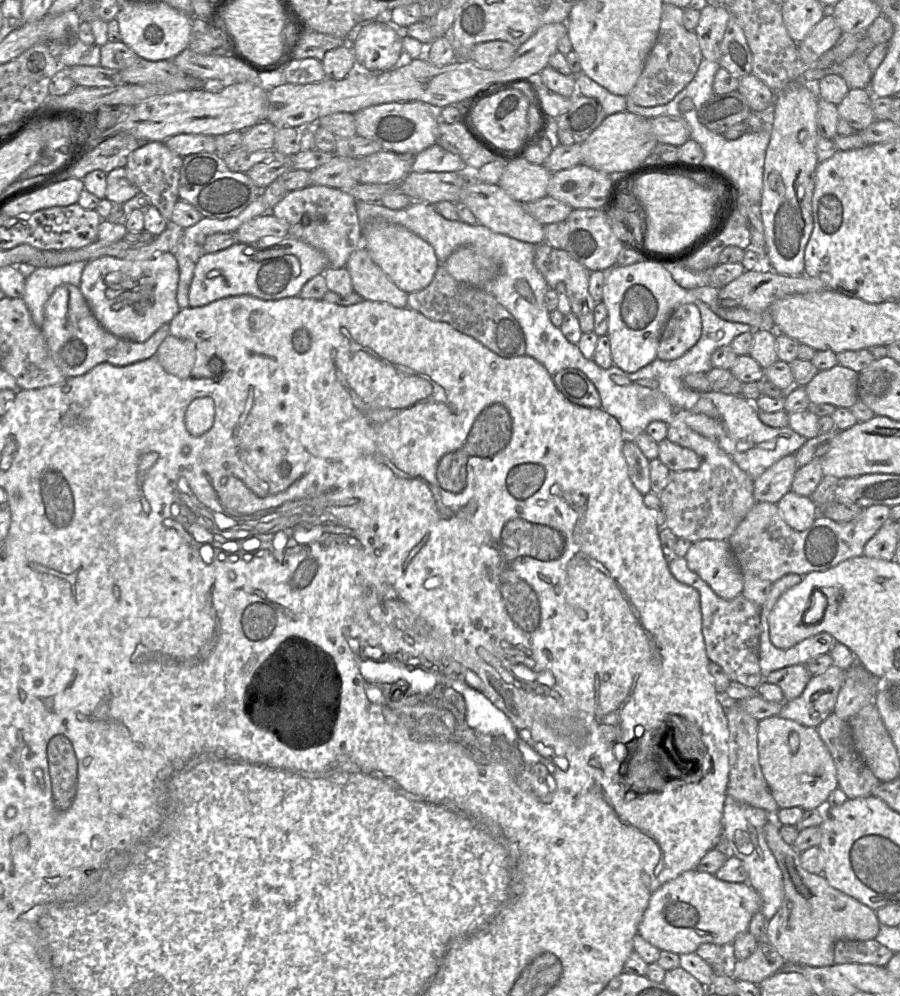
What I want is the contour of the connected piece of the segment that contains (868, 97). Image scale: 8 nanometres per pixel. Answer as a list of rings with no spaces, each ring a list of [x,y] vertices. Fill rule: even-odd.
[[[850,89],[837,105],[839,118],[845,119],[855,131],[860,131],[875,121],[872,94],[868,89]]]

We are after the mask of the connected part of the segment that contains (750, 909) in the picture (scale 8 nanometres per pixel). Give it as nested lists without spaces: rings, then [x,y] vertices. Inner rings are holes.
[[[689,870],[666,882],[651,895],[638,927],[638,934],[660,950],[679,955],[696,952],[703,943],[732,946],[739,934],[749,931],[750,921],[759,911],[761,911],[760,896],[748,883],[726,882],[711,873]]]

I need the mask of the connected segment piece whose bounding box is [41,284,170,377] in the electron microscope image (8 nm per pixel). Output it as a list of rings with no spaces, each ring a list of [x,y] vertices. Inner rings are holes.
[[[62,284],[55,288],[44,308],[41,330],[55,364],[66,377],[86,374],[97,365],[108,362],[126,366],[153,357],[170,334],[169,324],[162,325],[145,342],[121,339],[106,331],[93,315],[79,287]]]

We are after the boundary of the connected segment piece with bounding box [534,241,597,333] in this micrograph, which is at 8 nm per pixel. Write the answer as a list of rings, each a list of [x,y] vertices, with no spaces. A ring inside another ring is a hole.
[[[546,241],[536,245],[534,265],[549,288],[555,289],[559,282],[565,284],[571,312],[578,318],[581,332],[593,331],[597,303],[588,290],[591,271],[573,259],[566,250],[556,249]]]

